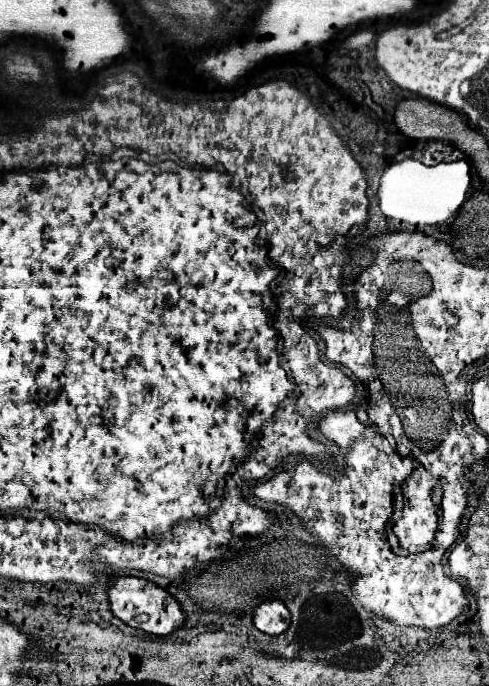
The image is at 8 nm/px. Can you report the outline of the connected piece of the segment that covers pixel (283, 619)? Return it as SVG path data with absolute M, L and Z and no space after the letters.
M277 600L261 602L253 610L255 628L261 630L263 634L269 634L269 636L277 636L277 634L285 632L289 626L289 620L291 620L291 614L281 600L279 602Z

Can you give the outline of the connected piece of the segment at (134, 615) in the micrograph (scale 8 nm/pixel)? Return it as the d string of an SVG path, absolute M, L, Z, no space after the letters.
M111 576L109 582L111 582L111 586L107 590L109 610L127 626L151 632L155 636L171 634L183 626L183 612L181 612L179 604L163 588L159 588L147 580L141 580L141 578L131 578L131 576Z

